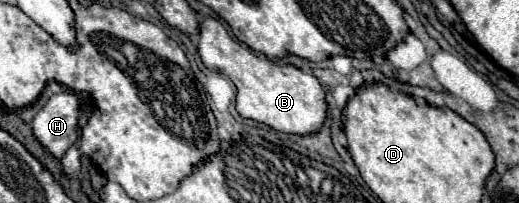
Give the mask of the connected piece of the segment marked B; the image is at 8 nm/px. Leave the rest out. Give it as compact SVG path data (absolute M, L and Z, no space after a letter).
M204 17L200 21L198 33L198 53L202 63L226 75L234 81L236 93L236 111L246 117L270 125L276 131L284 133L314 133L320 129L326 117L326 101L324 89L312 73L304 73L294 65L278 65L268 61L262 55L256 55L248 47L242 47L236 39L228 35L224 25L212 17Z

